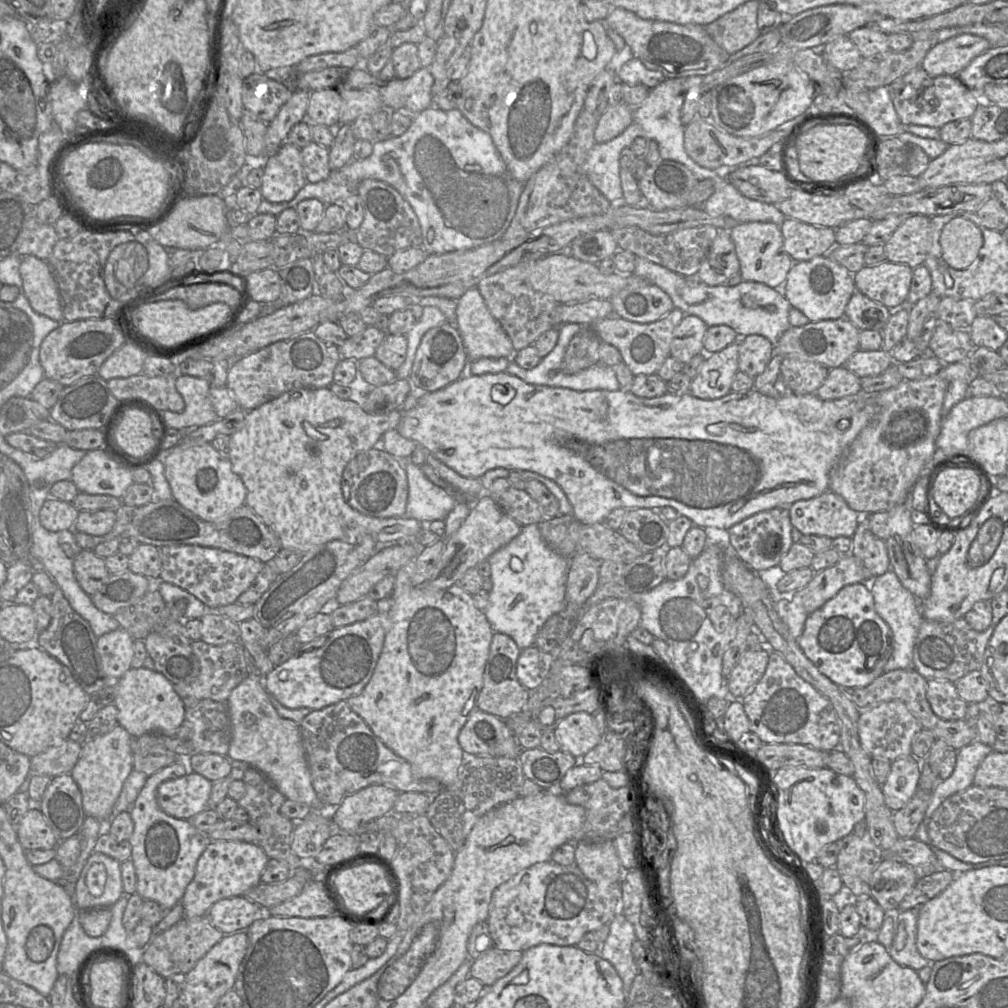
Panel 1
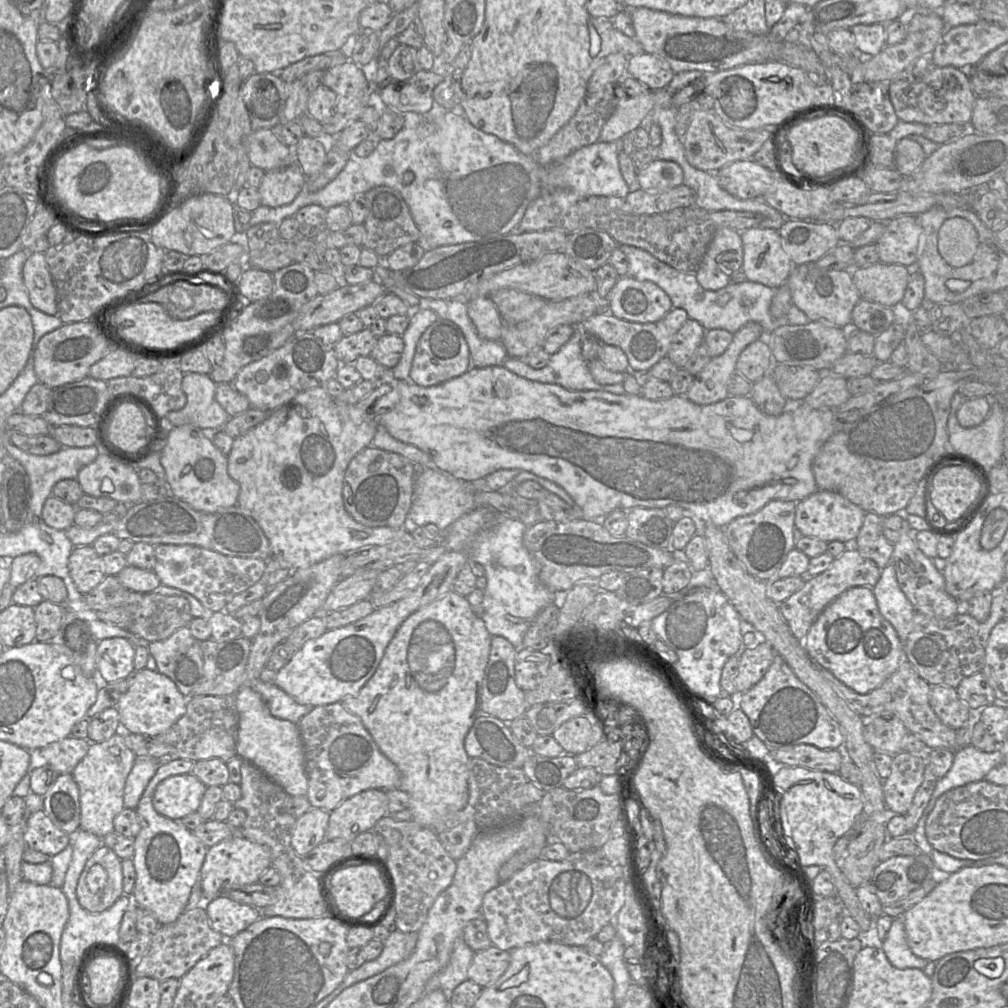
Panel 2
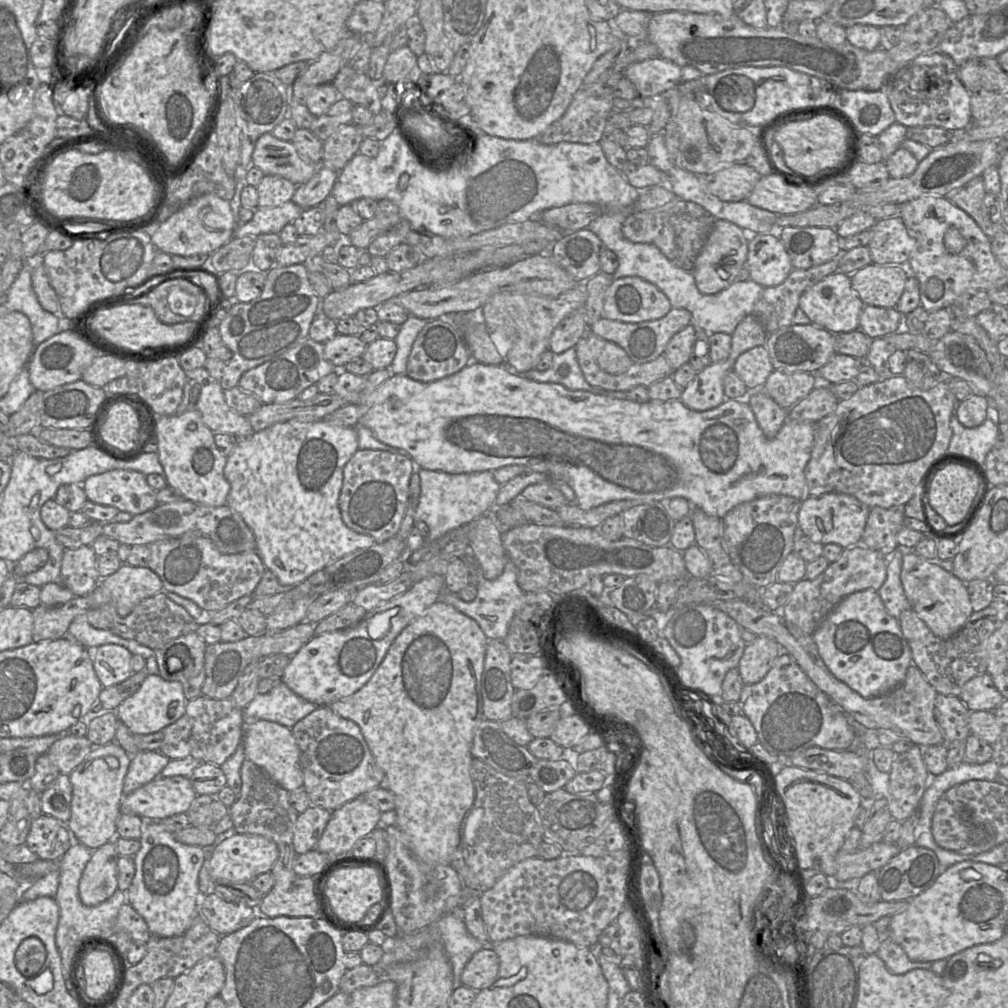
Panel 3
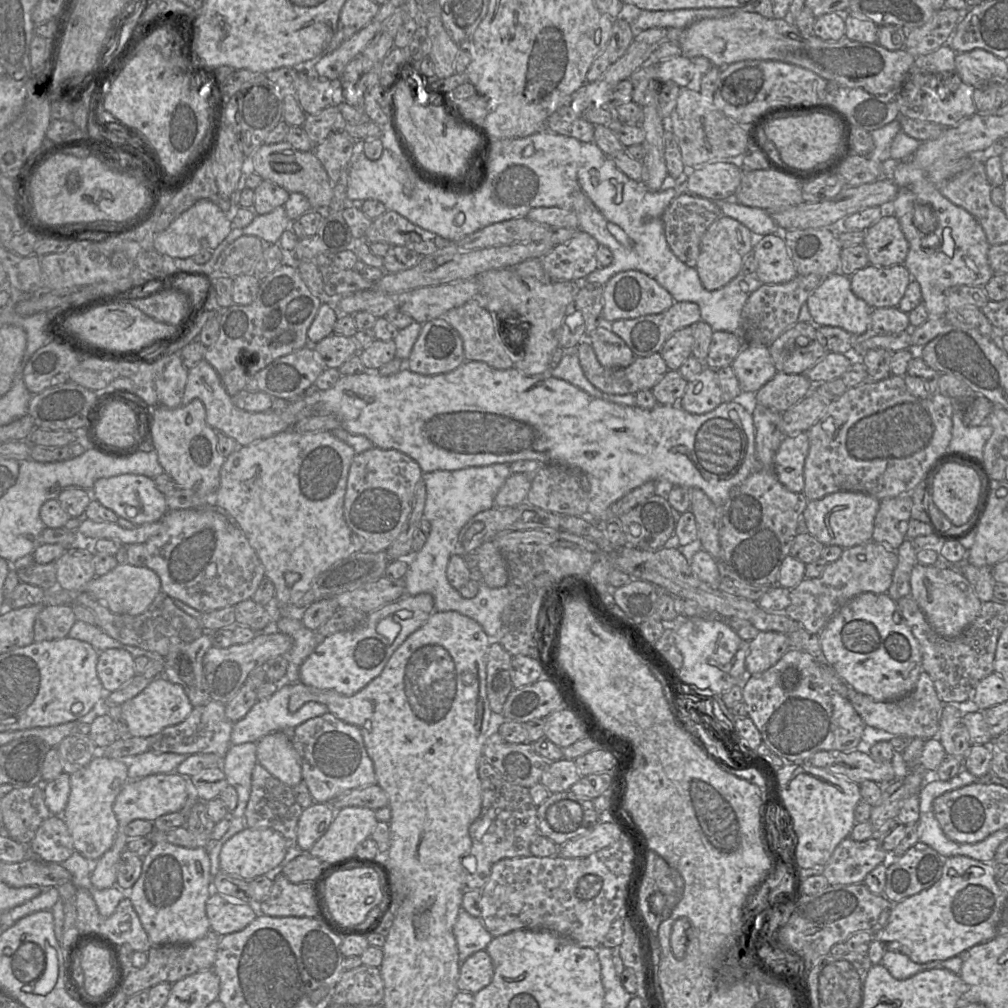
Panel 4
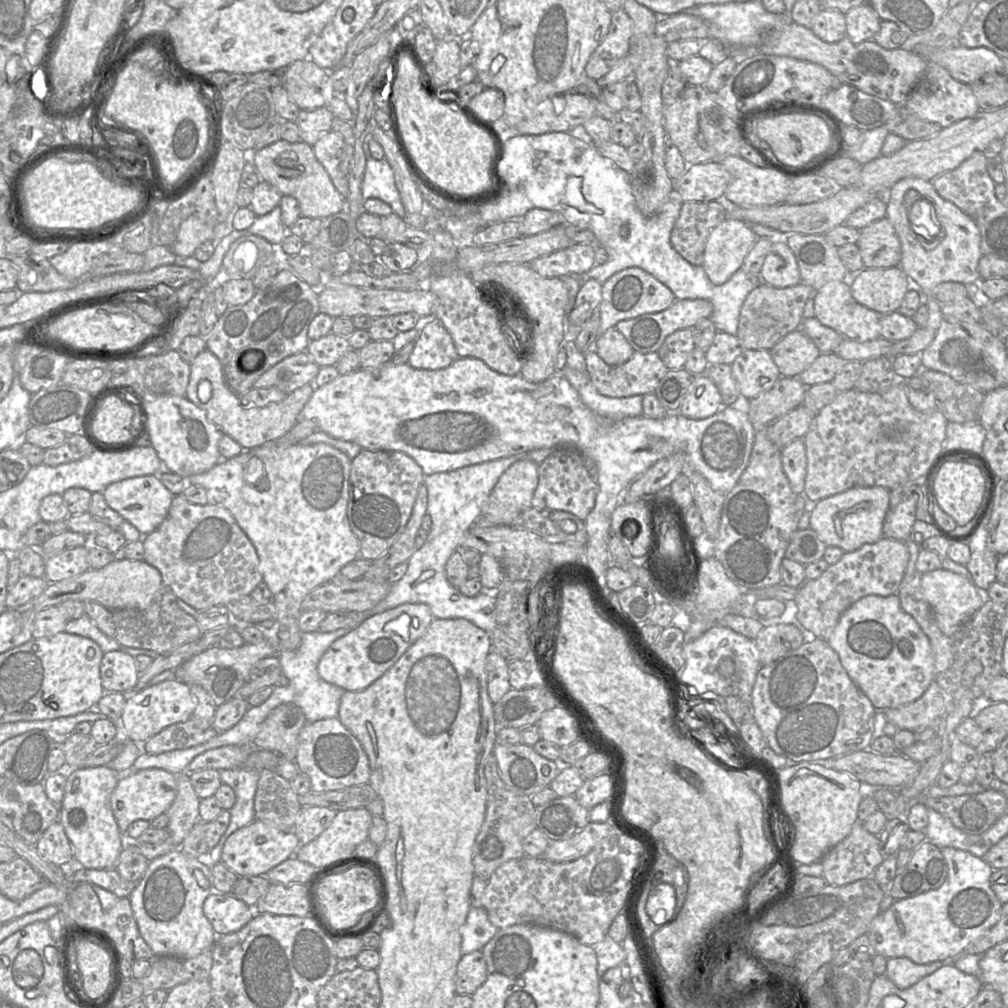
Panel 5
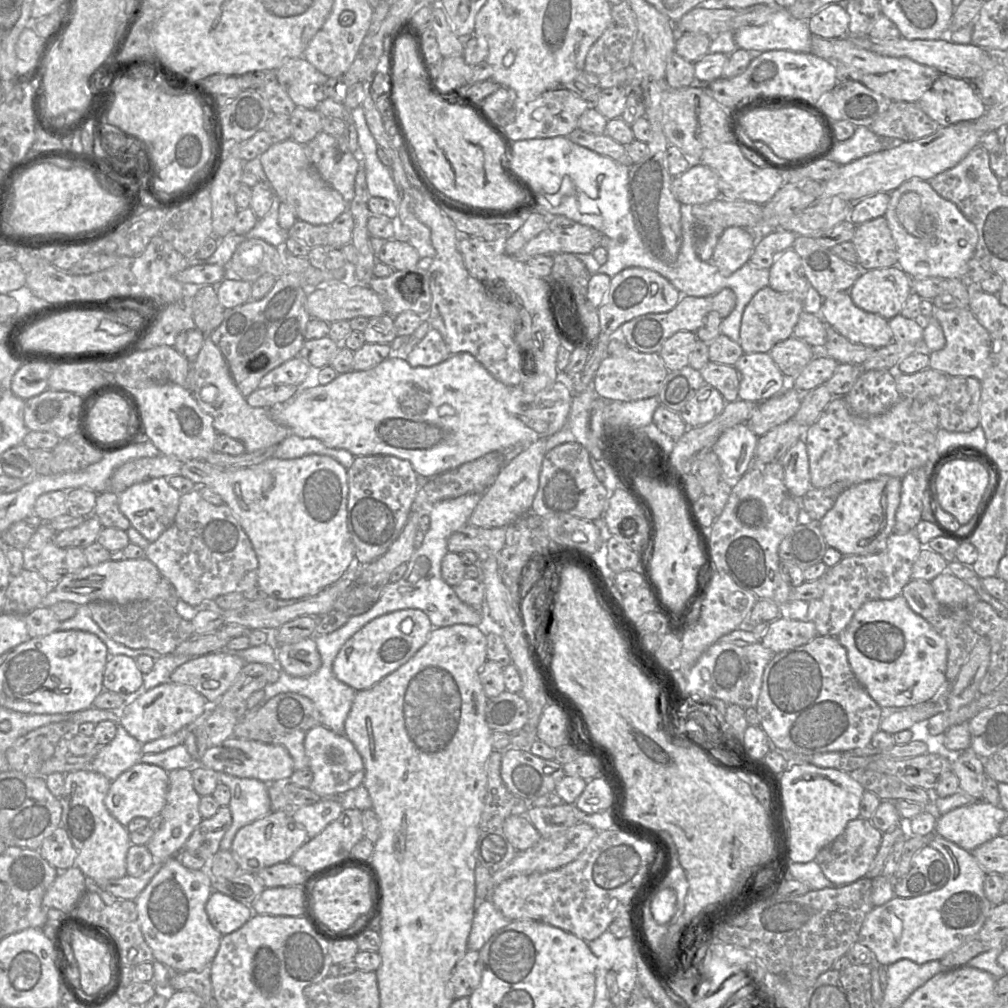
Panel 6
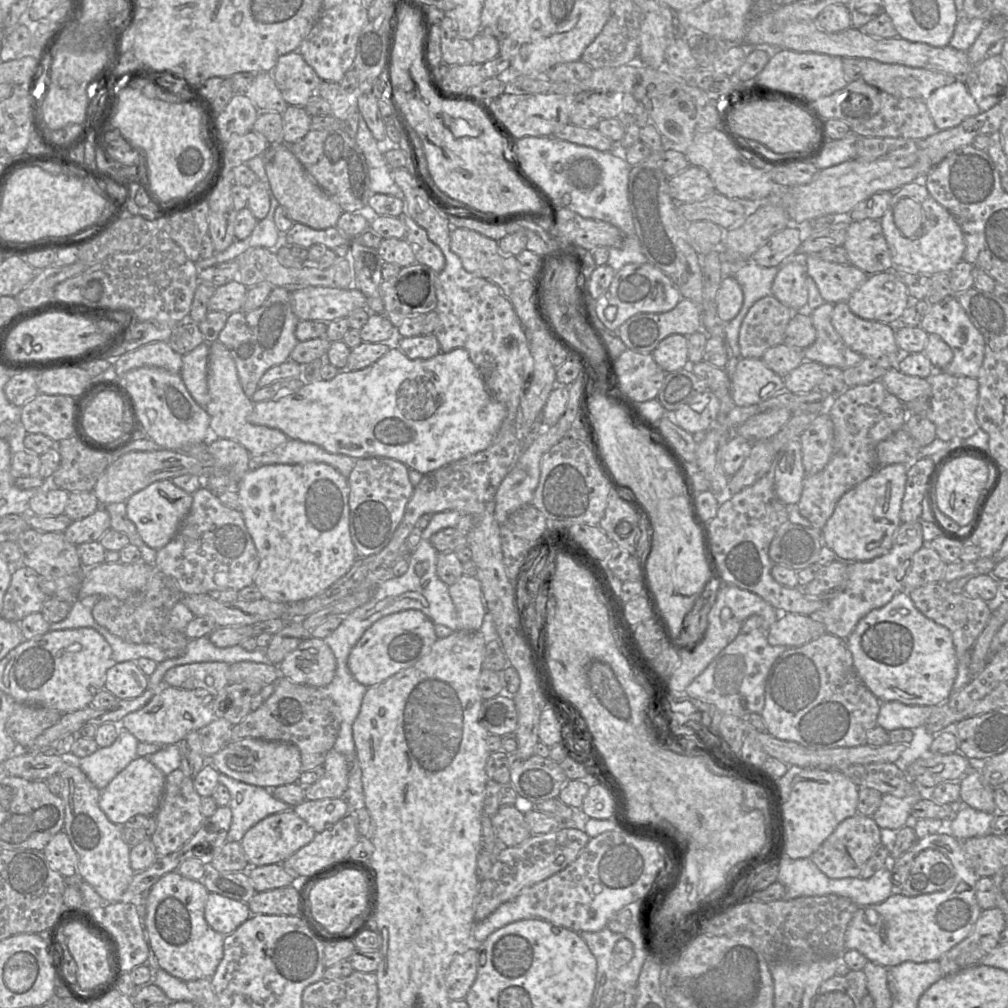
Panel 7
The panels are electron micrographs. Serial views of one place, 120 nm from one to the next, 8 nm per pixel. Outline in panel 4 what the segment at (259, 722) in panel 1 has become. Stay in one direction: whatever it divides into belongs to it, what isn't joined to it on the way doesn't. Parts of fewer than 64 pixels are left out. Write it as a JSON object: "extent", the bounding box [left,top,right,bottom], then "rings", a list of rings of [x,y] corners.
{"extent":[256,731,302,787],"rings":[[[276,731],[262,737],[257,742],[256,756],[257,763],[289,787],[302,781],[300,759],[290,732]]]}

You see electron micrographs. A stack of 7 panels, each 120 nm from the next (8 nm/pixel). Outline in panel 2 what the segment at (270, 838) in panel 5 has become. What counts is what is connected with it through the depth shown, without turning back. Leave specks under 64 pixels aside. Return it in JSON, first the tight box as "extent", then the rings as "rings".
{"extent":[199,834,271,901],"rings":[[[239,834],[209,847],[199,877],[204,901],[215,899],[233,888],[258,883],[259,878],[269,867],[271,867],[269,848],[252,842]]]}

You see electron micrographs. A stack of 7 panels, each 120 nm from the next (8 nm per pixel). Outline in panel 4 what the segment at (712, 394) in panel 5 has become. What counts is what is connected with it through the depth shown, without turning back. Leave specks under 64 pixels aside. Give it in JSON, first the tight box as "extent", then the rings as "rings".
{"extent":[678,367,723,415],"rings":[[[705,367],[693,380],[688,381],[678,405],[690,414],[702,415],[711,412],[721,403],[723,400],[717,370]]]}

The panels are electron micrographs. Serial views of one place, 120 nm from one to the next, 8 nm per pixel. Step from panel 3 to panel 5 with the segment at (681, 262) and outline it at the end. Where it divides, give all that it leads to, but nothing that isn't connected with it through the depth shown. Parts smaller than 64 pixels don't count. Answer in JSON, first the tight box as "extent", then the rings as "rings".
{"extent":[671,200,730,266],"rings":[[[723,200],[683,202],[671,232],[673,248],[690,264],[702,266],[709,234],[730,217],[729,207]]]}

